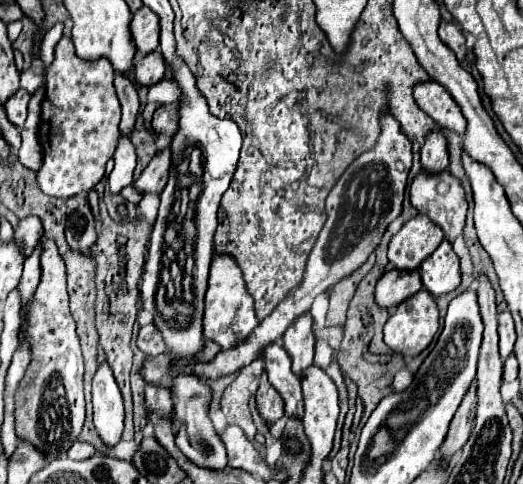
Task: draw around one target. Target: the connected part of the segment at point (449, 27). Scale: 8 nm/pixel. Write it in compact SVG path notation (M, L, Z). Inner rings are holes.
M441 20L441 24L439 24L439 38L455 52L455 56L457 56L459 62L465 60L465 52L467 52L467 48L465 48L465 36L463 36L463 32L453 22Z

